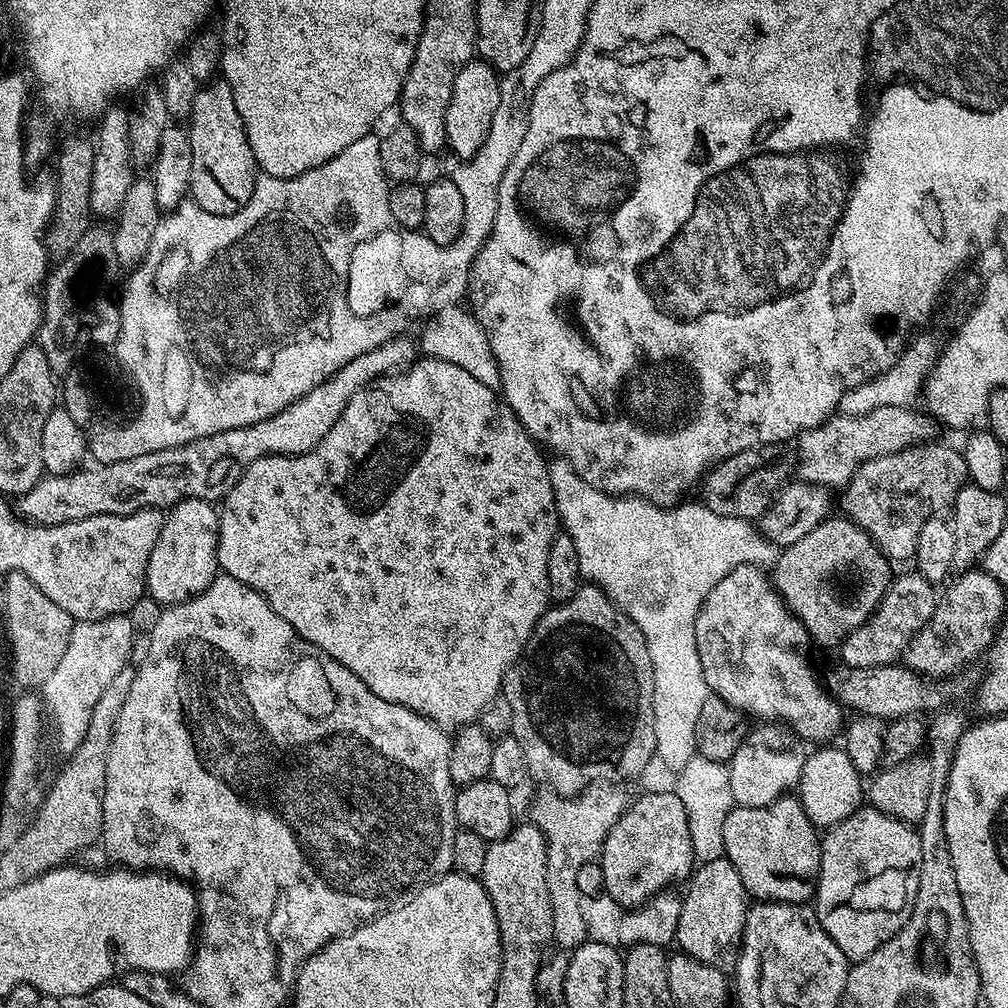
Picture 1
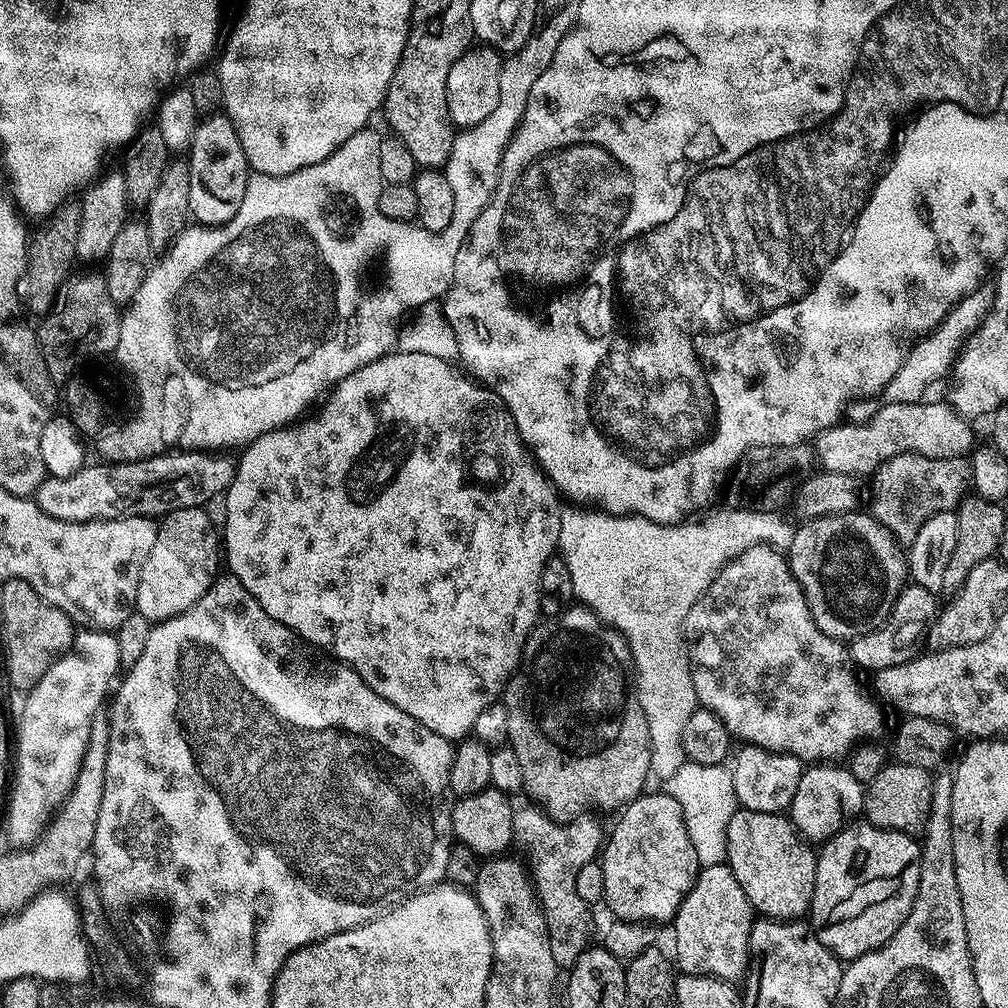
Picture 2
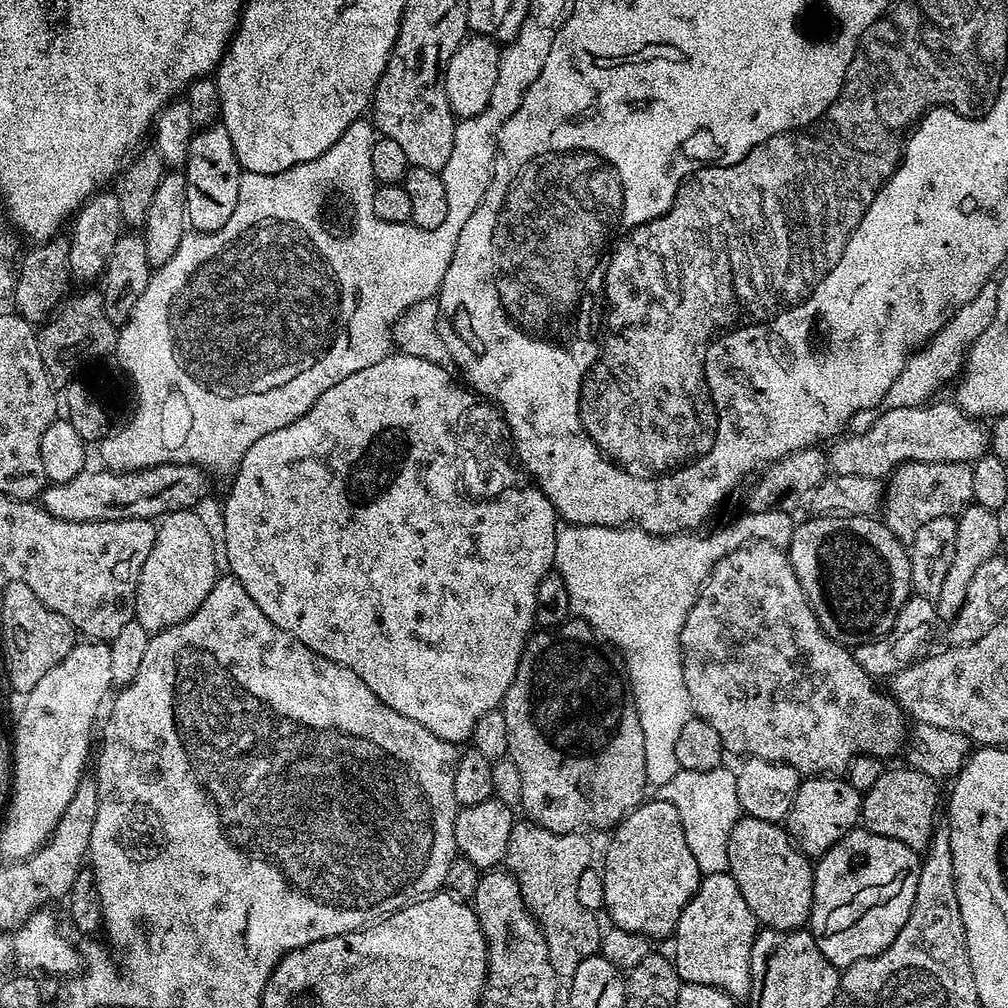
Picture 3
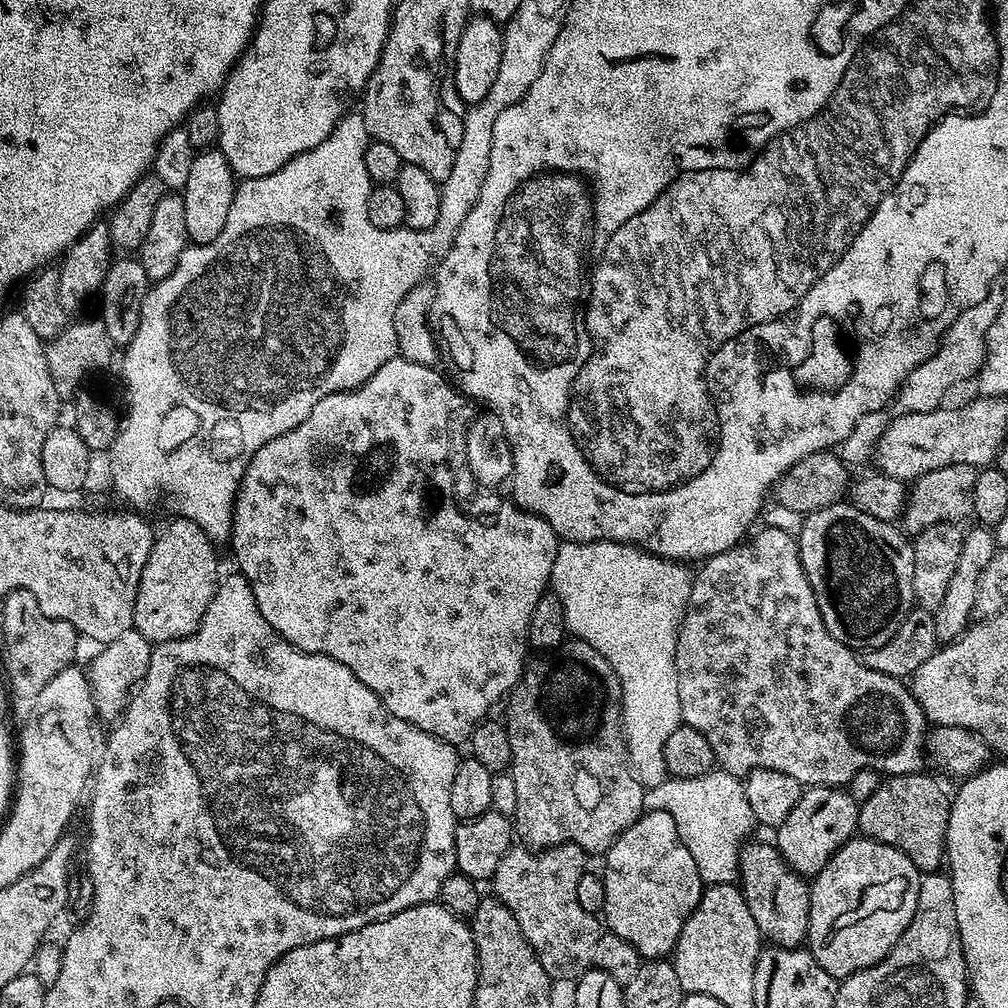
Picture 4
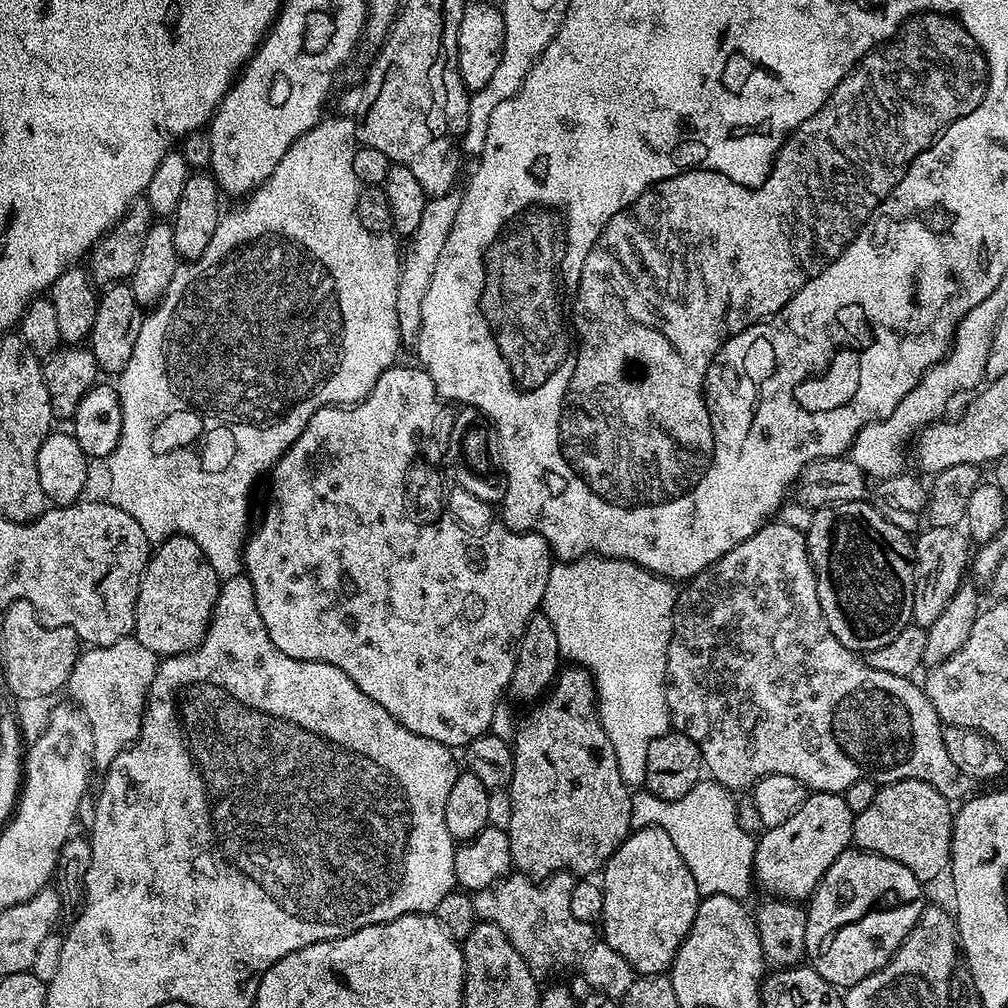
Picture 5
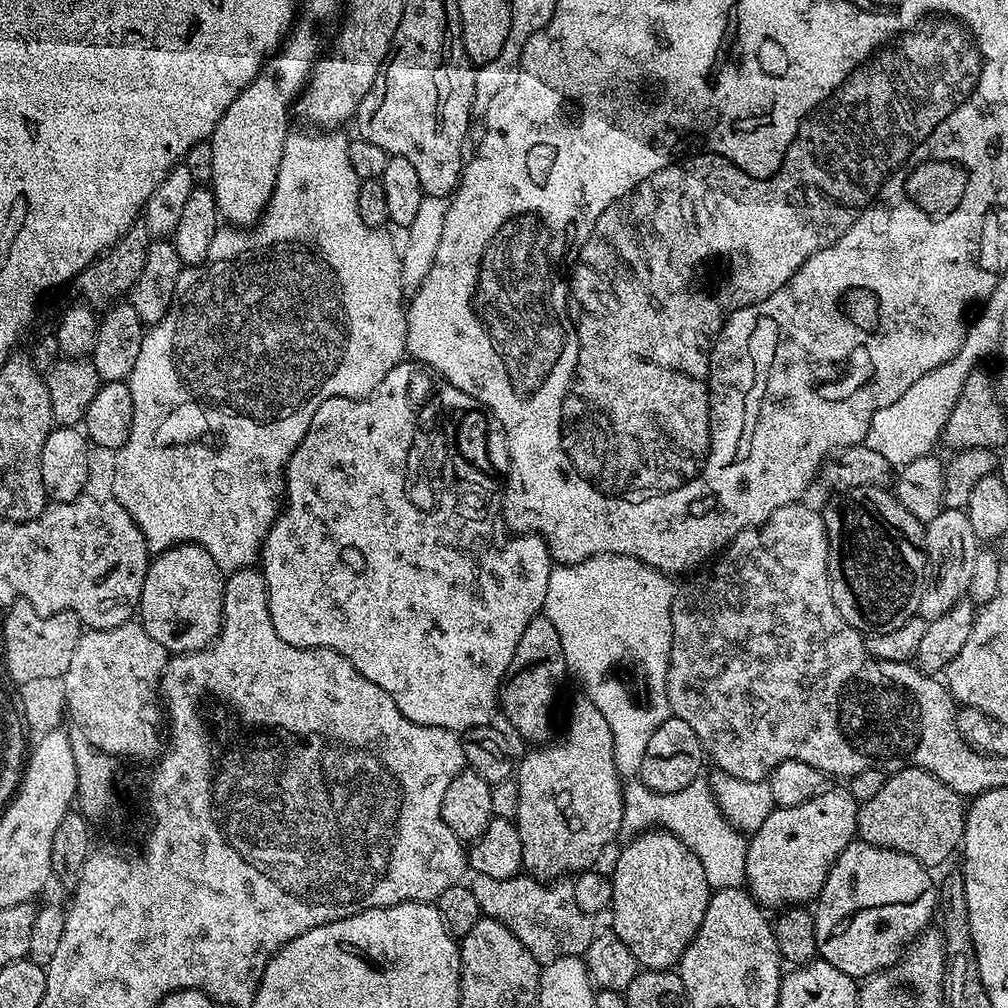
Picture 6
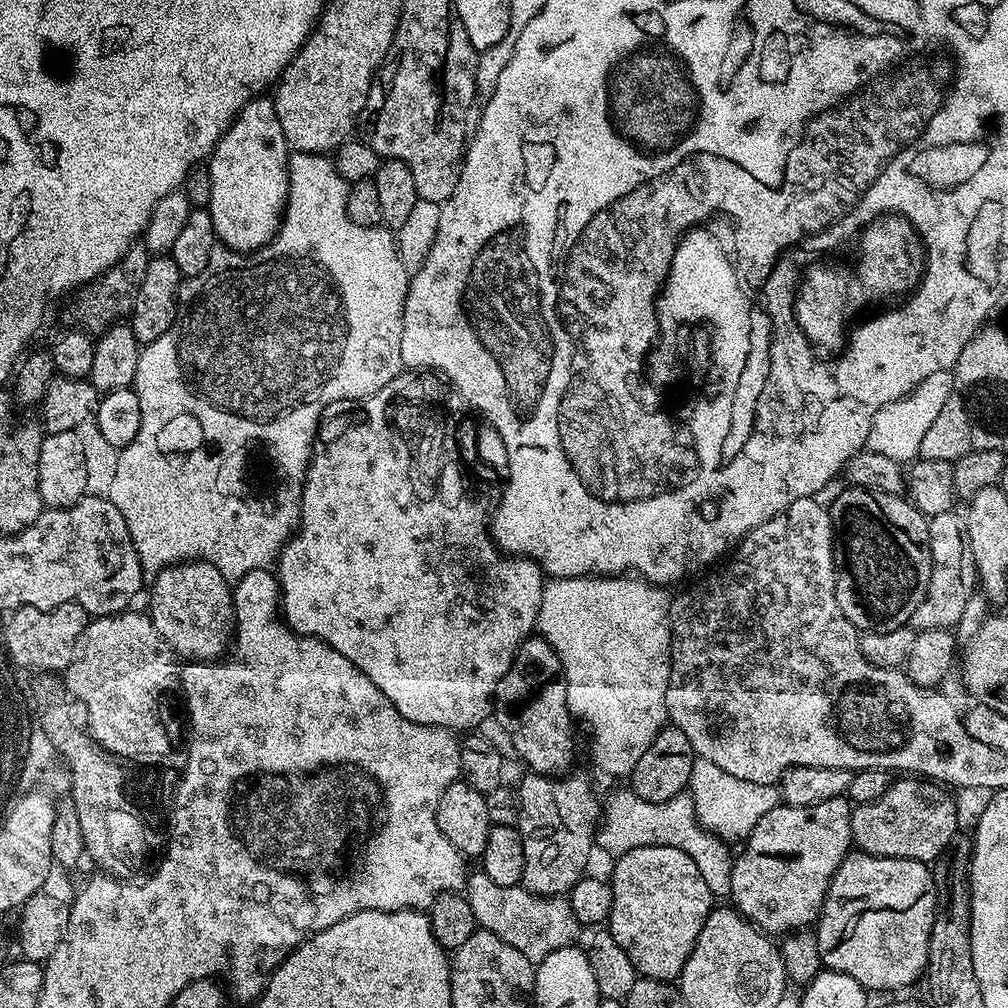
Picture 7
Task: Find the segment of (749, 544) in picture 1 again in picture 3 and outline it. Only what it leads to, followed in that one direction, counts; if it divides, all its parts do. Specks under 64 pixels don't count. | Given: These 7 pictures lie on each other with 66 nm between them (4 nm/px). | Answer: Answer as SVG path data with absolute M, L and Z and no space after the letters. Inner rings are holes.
M779 507L764 508L759 510L753 516L740 516L736 520L736 524L732 524L729 528L724 528L721 532L716 532L713 536L696 536L700 534L673 534L670 536L656 536L652 532L647 532L635 526L602 526L601 524L568 524L561 527L556 534L556 559L554 568L563 578L566 586L566 593L569 594L569 606L571 615L578 620L585 620L601 641L607 642L615 651L624 657L624 670L628 678L628 686L632 689L632 701L636 707L638 714L638 722L642 726L642 738L644 739L644 749L646 750L646 778L649 785L654 789L660 788L663 784L668 784L675 778L676 772L681 771L678 762L678 754L676 753L676 743L678 742L678 734L682 734L682 726L686 726L686 722L690 718L692 712L692 703L686 694L686 678L684 677L684 667L682 666L682 654L680 653L680 635L682 634L682 626L686 622L686 614L690 614L690 606L694 606L694 602L698 598L698 594L702 590L704 583L708 581L708 576L714 570L716 563L726 554L730 554L734 550L738 550L744 544L751 544L753 540L765 540L774 546L787 549L788 543L792 541L792 529L794 520L780 513Z

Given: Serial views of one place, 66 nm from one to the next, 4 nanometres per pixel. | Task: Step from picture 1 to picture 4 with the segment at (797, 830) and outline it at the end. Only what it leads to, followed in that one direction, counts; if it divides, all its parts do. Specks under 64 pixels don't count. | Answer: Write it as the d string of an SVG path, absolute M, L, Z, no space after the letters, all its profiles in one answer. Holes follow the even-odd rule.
M745 843L740 850L738 887L744 893L746 906L750 906L750 914L754 914L754 922L758 922L760 935L769 945L799 948L807 941L810 926L812 889L809 881L784 861L775 843L752 843Z

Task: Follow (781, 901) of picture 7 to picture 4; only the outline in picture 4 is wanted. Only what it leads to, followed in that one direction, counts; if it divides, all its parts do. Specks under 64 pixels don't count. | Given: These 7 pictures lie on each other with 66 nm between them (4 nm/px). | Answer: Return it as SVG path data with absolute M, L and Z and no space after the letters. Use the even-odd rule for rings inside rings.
M812 786L801 791L800 800L775 829L774 843L782 858L795 872L814 878L847 840L857 835L860 805L840 786Z

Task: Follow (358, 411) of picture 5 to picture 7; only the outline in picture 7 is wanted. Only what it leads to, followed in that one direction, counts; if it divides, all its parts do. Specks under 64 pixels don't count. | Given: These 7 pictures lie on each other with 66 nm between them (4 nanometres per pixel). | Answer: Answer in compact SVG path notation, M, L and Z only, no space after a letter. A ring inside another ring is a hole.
M340 400L337 404L327 404L320 417L320 426L318 429L318 443L312 449L312 456L308 459L308 469L304 475L304 493L300 499L300 522L298 531L293 535L290 543L278 557L278 579L280 581L280 608L282 609L282 619L293 632L302 636L314 636L318 640L325 640L338 654L350 658L386 698L406 718L415 724L435 724L438 728L457 730L456 728L475 729L481 722L489 719L493 711L493 696L495 687L507 672L513 668L513 660L517 654L512 649L514 644L521 644L525 637L536 628L536 616L540 613L540 603L544 597L544 586L546 578L540 568L527 557L517 557L503 553L500 560L488 560L488 572L460 572L456 564L440 564L436 568L436 556L424 556L424 552L409 552L404 547L404 536L412 540L412 532L404 532L404 520L408 520L408 512L404 512L404 492L408 492L408 484L404 484L404 452L400 452L400 444L393 432L385 428L385 419L382 418L382 406L370 406L365 403L361 406L359 403L351 400ZM512 568L530 568L526 572L526 586L520 588L520 604L516 606L516 622L508 624L512 628L498 628L500 632L480 632L474 630L472 640L452 640L448 616L446 616L446 596L442 592L476 592L476 616L488 616L488 604L480 600L480 596L488 596L488 600L496 600L496 596L504 596L504 584L512 584Z

